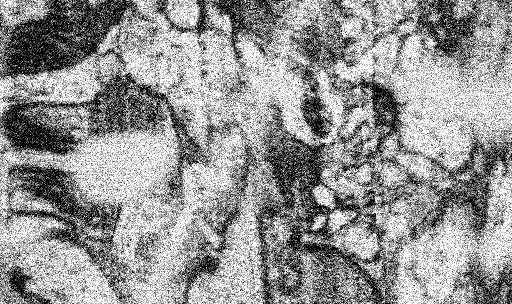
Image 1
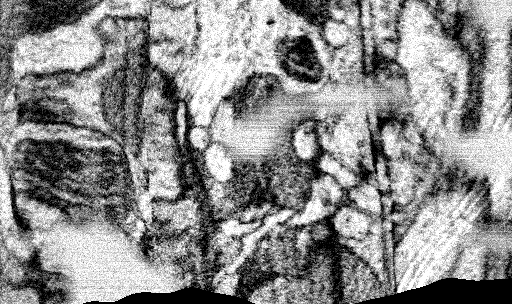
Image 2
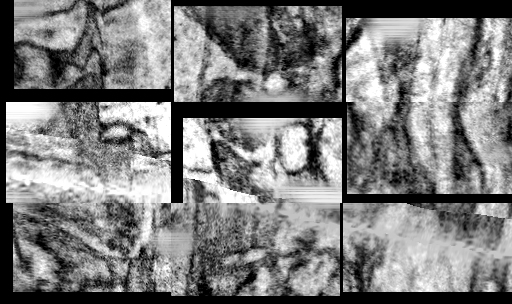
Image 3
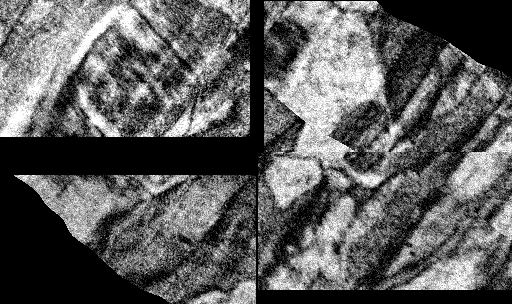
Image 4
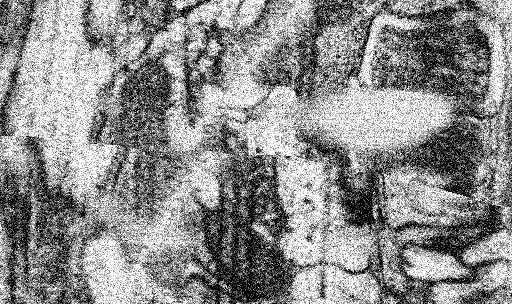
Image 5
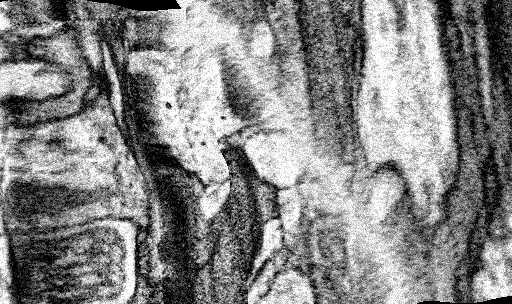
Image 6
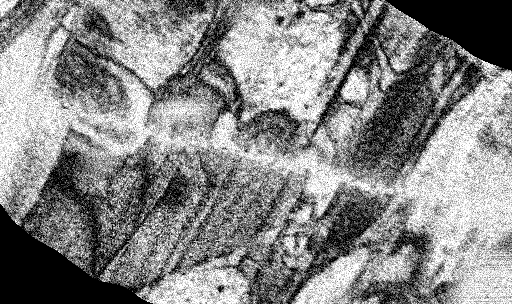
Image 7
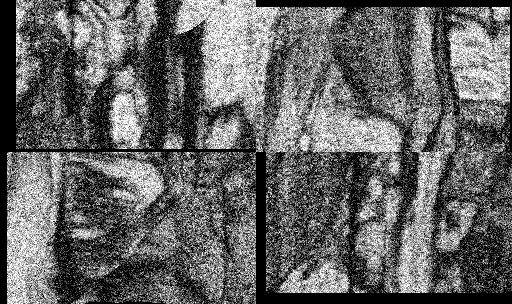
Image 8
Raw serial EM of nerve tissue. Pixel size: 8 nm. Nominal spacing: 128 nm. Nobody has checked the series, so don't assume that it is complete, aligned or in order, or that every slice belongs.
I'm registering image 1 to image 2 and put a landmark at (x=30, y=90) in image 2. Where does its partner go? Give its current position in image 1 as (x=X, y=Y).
(x=10, y=115)

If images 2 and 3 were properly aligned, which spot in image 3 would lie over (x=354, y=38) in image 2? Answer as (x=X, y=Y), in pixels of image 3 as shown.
(x=300, y=83)

